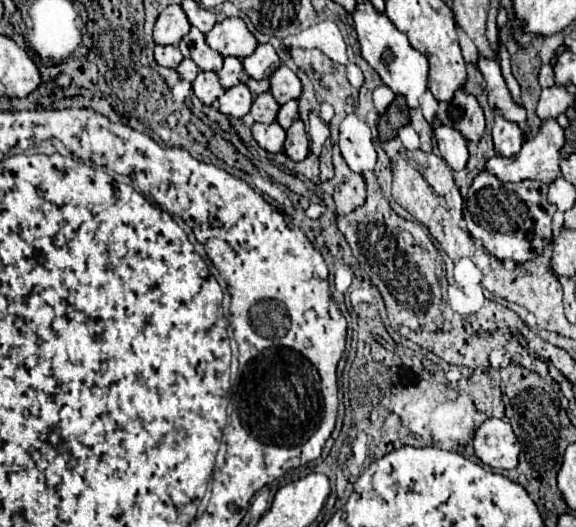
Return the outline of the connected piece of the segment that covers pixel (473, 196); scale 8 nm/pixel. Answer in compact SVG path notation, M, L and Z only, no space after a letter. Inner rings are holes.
M482 170L474 178L466 196L464 220L468 224L468 232L498 260L512 260L516 264L534 260L552 242L552 216L556 206L548 202L546 194L548 184L544 182L522 180L516 184L502 184L494 174Z

